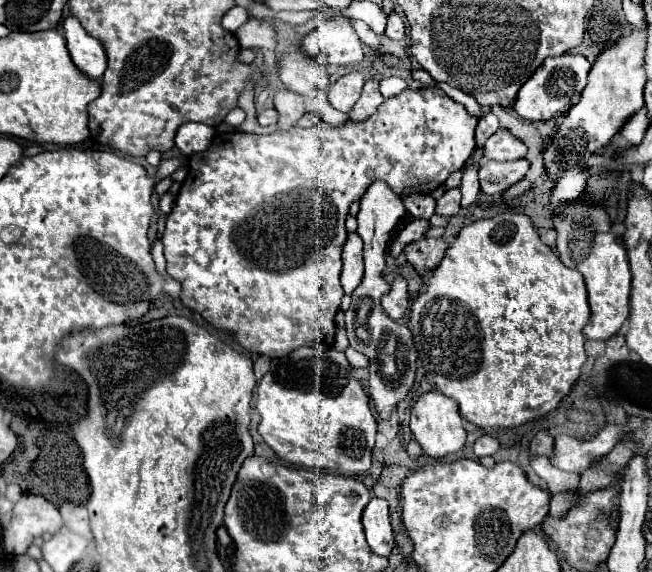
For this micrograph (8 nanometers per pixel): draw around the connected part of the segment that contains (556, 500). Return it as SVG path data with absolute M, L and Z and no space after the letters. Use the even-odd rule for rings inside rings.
M559 493L559 495L553 495L551 499L551 511L555 517L563 517L565 509L571 509L571 505L575 505L577 501L577 493Z

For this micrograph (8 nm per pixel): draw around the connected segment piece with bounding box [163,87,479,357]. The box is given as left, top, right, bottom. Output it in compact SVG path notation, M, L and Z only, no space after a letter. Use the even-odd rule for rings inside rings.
M423 87L423 89L405 89L405 91L399 93L397 97L385 99L385 101L379 105L377 113L371 115L367 121L361 121L361 123L347 121L347 125L345 125L345 127L339 127L339 129L331 129L329 125L319 123L317 127L311 127L311 129L295 127L295 129L291 129L291 133L271 133L271 135L249 135L249 133L239 133L239 131L219 133L219 135L213 139L213 143L211 143L209 149L205 149L203 153L195 153L195 155L189 157L189 173L187 173L187 179L183 181L181 191L179 191L179 195L177 195L177 199L175 199L175 205L173 205L171 213L169 213L169 217L167 217L167 223L165 223L163 245L165 245L167 273L183 285L183 289L181 289L181 301L183 301L183 305L187 305L187 307L193 309L193 311L199 311L201 317L207 319L209 323L213 323L215 327L225 329L225 331L231 331L231 333L235 335L237 343L239 343L241 347L245 347L247 351L251 351L251 353L259 353L259 355L267 355L267 357L285 357L287 353L291 353L291 351L295 351L295 349L299 349L299 347L321 347L321 349L329 349L329 347L333 347L333 341L335 341L335 323L333 323L333 317L335 317L335 313L339 311L341 297L343 297L343 287L341 287L341 249L343 249L343 245L345 245L345 237L347 237L345 217L347 217L347 213L349 213L349 205L351 205L353 201L361 199L361 195L365 193L365 189L367 189L367 187L371 185L371 181L375 181L375 179L383 179L383 181L387 181L387 183L391 185L391 189L393 189L395 193L401 193L401 195L411 195L411 193L431 193L433 189L437 189L439 185L443 185L445 179L447 179L453 171L461 169L461 167L467 163L467 159L471 157L471 153L473 153L473 149L475 149L475 127L477 127L477 123L479 123L479 117L471 115L471 113L469 113L461 103L453 101L453 99L451 99L443 89L439 89L439 87Z

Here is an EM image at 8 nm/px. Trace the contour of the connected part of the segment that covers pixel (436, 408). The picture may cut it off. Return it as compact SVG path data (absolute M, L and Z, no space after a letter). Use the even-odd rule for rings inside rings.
M427 391L423 393L413 409L411 409L411 431L413 437L417 439L417 443L423 447L425 455L431 457L445 457L451 455L455 451L459 451L465 445L465 429L463 429L463 419L459 415L459 409L455 405L455 401L451 401L447 395L439 393L439 391Z

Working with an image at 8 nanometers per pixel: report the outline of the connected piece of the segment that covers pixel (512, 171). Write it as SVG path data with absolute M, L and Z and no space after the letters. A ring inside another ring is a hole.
M517 159L511 163L495 163L495 161L483 161L479 167L479 183L481 191L487 195L503 193L517 181L525 177L529 171L529 161L527 159Z

